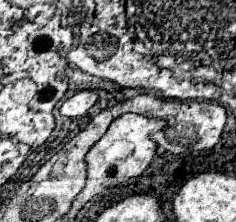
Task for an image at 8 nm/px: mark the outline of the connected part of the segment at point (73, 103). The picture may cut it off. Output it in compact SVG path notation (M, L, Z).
M95 90L77 92L77 94L73 94L71 98L67 98L67 100L61 104L59 112L61 112L63 116L67 116L67 118L79 118L79 116L87 114L87 110L97 102L97 98L99 98L99 96L97 96Z

